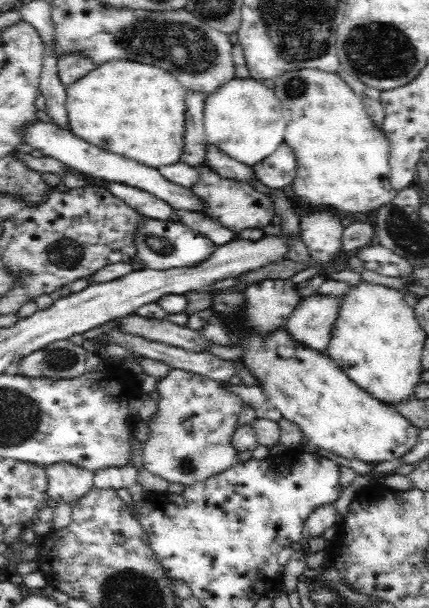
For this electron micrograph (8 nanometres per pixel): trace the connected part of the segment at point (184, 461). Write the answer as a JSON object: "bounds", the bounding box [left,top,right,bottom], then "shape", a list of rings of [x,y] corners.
{"bounds":[142,369,242,486],"shape":[[[184,369],[169,370],[166,377],[158,380],[155,389],[160,398],[157,400],[157,412],[151,421],[147,421],[150,429],[148,440],[143,443],[142,467],[153,475],[166,479],[169,483],[181,483],[189,486],[203,483],[209,477],[223,473],[235,462],[239,451],[233,447],[232,435],[239,425],[237,418],[242,411],[242,399],[228,392],[219,382],[209,380],[201,375],[190,373]]]}

